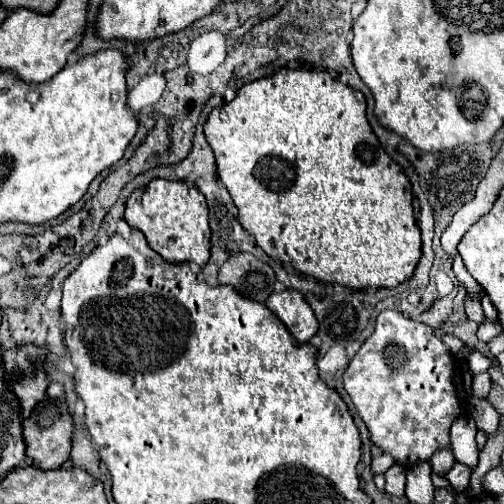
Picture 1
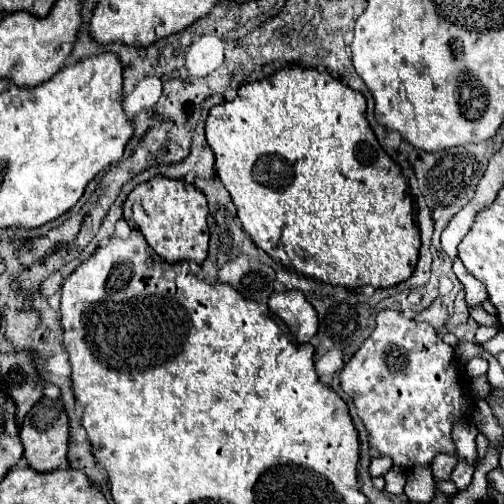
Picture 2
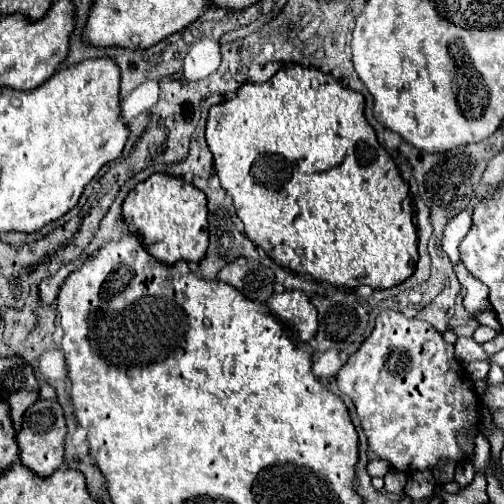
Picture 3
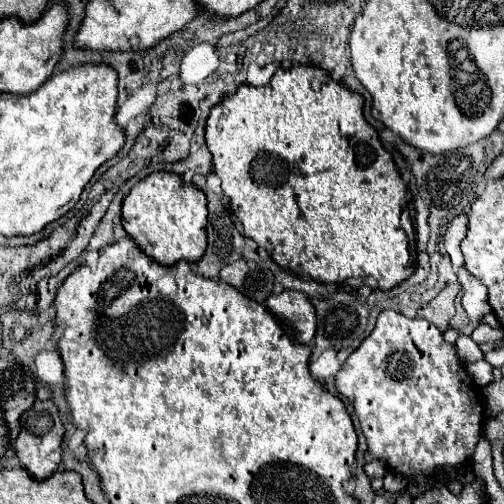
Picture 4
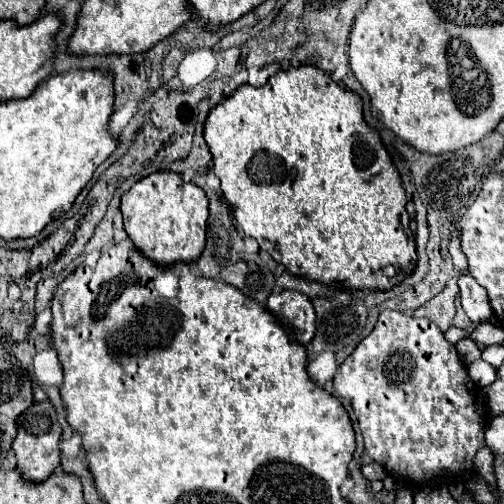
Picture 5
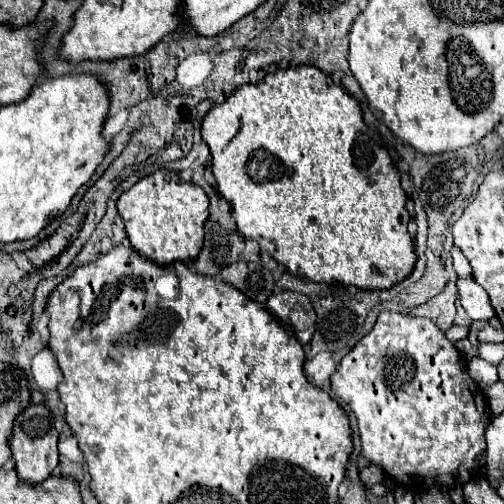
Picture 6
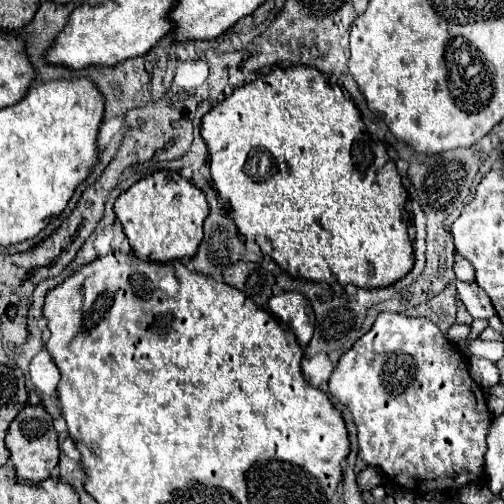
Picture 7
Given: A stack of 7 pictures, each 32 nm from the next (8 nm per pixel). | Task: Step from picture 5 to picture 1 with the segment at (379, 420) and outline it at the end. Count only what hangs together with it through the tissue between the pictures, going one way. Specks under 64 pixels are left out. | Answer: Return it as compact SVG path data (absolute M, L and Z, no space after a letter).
M394 310L380 312L376 330L362 344L344 372L344 388L358 408L360 418L368 426L372 442L378 444L382 452L396 456L400 464L412 466L416 462L428 462L434 450L450 446L450 424L454 416L462 412L462 408L454 386L454 358L450 356L444 342L436 336L434 328L414 322Z

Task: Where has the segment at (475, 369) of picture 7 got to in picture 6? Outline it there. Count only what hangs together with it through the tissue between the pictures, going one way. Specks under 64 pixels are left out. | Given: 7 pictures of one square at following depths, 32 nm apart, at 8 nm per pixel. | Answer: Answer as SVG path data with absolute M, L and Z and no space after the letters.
M474 358L472 360L472 380L486 388L486 386L492 386L496 380L498 380L498 372L496 372L496 366L492 366L490 362L482 360L482 358Z

